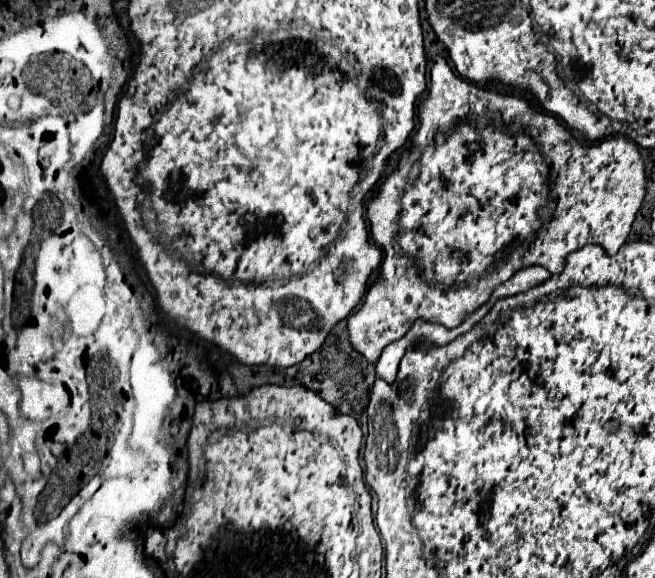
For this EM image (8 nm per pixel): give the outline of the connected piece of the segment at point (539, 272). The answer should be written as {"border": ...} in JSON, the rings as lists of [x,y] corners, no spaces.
{"border":[[[525,267],[525,269],[517,271],[509,281],[505,281],[503,285],[499,285],[493,291],[493,295],[491,295],[489,301],[495,305],[495,301],[499,301],[501,297],[525,293],[525,289],[531,289],[533,285],[541,285],[541,281],[547,281],[549,277],[551,277],[551,273],[545,267]]]}

